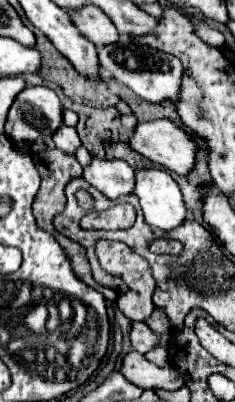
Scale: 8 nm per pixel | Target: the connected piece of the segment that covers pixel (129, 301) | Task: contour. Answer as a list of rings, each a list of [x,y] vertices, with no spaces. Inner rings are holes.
[[[100,240],[96,244],[96,254],[98,254],[98,260],[100,260],[100,264],[102,264],[102,268],[106,272],[110,272],[114,276],[120,276],[130,286],[130,292],[118,296],[118,300],[116,300],[118,308],[126,314],[126,318],[144,322],[152,314],[152,308],[154,308],[152,306],[152,292],[154,292],[154,288],[156,287],[148,260],[140,258],[134,250],[130,250],[122,242],[106,242],[106,240]]]

